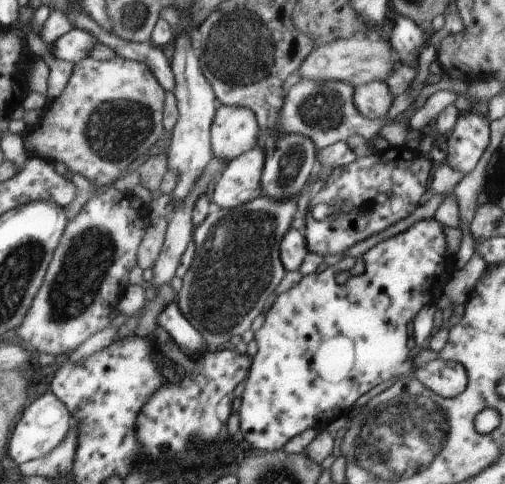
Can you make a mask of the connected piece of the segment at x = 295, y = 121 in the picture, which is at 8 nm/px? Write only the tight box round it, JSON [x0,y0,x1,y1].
[279,80,393,150]

